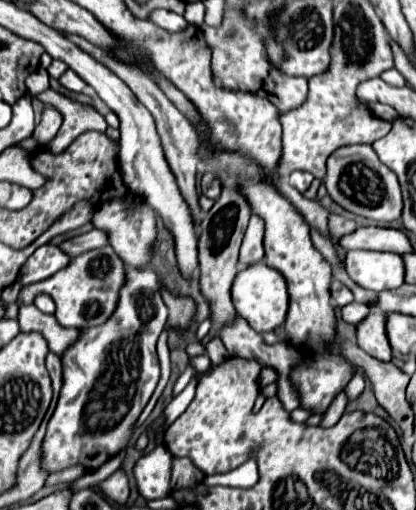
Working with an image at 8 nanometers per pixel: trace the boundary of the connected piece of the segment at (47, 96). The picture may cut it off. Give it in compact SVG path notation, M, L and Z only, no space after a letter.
M52 88L38 94L36 98L44 104L52 104L56 110L60 110L64 114L64 122L62 122L56 138L50 140L46 146L40 146L40 148L48 148L48 152L60 154L64 148L68 148L68 144L72 144L72 140L76 140L76 136L80 136L84 132L92 132L92 130L104 134L108 128L104 116L100 116L92 106L82 106L78 102L72 102L72 100L64 98L62 94L54 92Z

